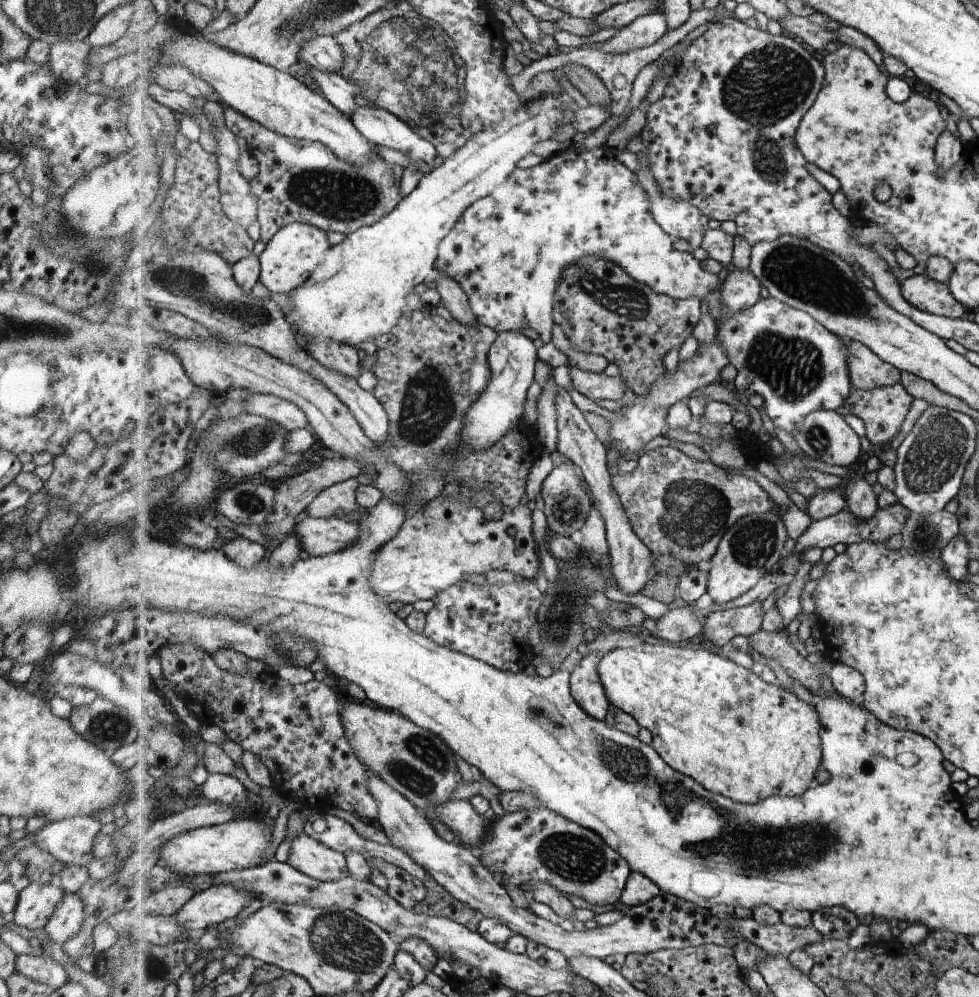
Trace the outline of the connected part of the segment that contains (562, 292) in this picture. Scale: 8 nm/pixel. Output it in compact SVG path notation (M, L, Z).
M587 256L564 268L563 280L557 287L555 296L555 322L565 330L568 344L578 351L605 356L621 371L633 395L647 395L652 386L663 378L669 370L664 358L673 350L683 346L688 336L693 336L700 323L703 302L698 298L674 299L657 292L647 283L635 280L623 267L609 259Z

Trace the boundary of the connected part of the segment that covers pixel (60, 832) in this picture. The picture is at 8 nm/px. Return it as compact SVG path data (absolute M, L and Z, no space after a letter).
M95 816L66 818L45 824L29 837L65 866L86 868L87 864L96 861L91 848L100 826Z

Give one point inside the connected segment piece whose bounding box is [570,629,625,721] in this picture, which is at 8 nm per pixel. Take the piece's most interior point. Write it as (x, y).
(587, 687)

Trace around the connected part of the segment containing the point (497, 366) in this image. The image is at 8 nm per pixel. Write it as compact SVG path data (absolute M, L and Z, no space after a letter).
M518 331L499 334L488 354L492 377L486 392L481 394L467 411L464 424L464 443L469 452L481 452L497 444L505 434L515 429L523 420L527 390L536 378L537 348Z

